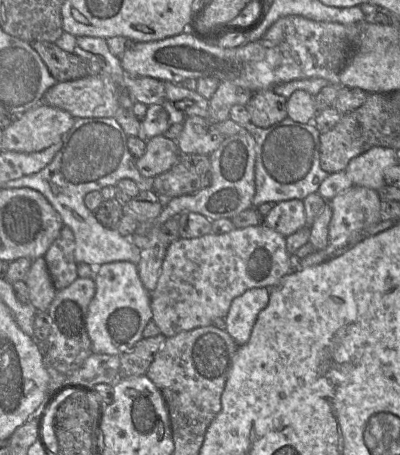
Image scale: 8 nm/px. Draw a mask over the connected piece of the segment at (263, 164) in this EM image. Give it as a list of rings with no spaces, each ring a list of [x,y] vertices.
[[[289,117],[253,133],[256,141],[255,195],[252,207],[265,202],[281,202],[291,199],[303,200],[317,192],[320,184],[329,175],[320,166],[319,135],[312,123],[302,124]]]

